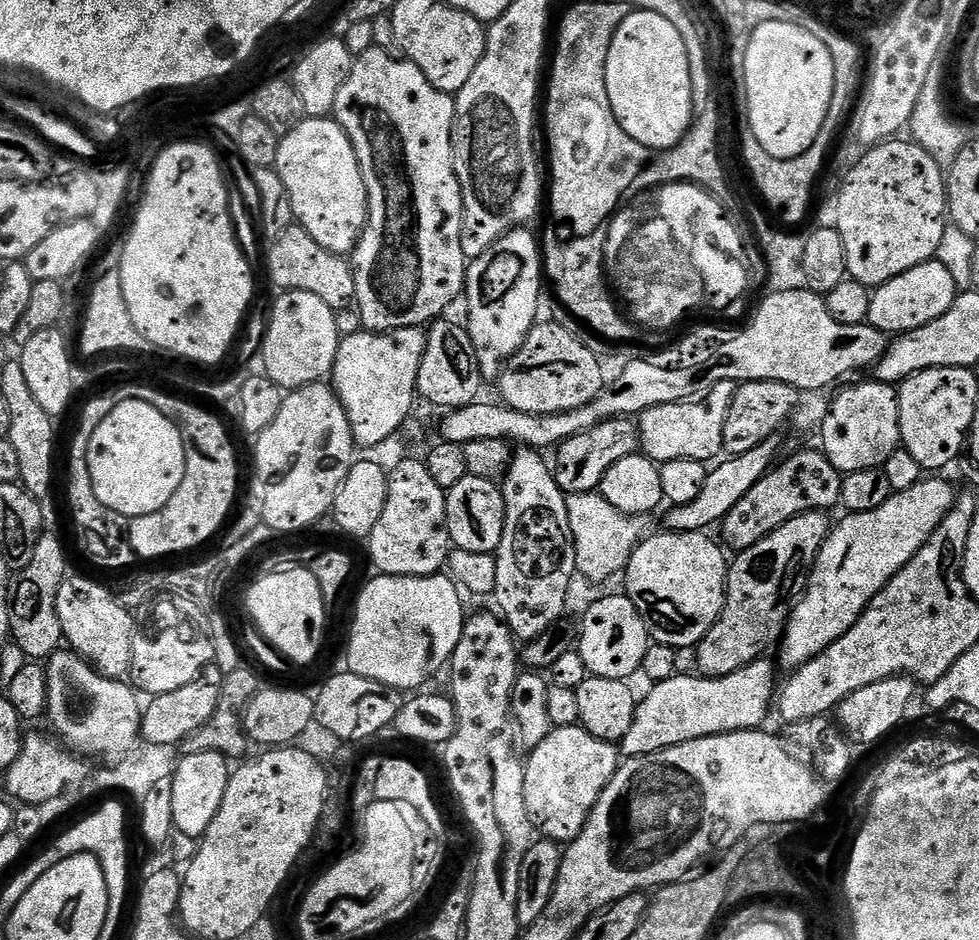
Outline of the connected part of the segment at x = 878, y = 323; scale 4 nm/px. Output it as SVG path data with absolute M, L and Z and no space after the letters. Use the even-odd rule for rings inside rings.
M933 258L906 270L906 274L898 274L898 278L890 278L890 282L875 289L872 292L867 323L885 334L918 330L918 326L926 326L926 322L942 318L942 314L954 306L957 295L958 289L954 278L950 278L950 270L946 270L940 260Z

